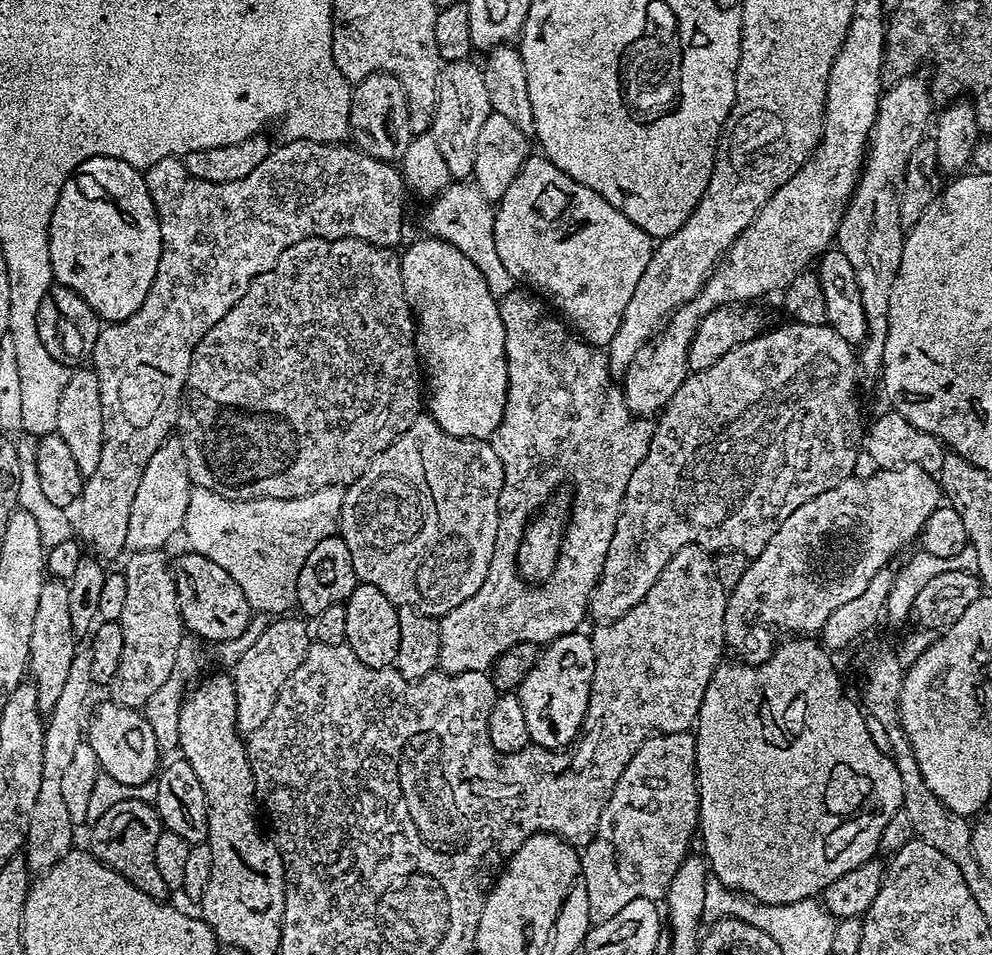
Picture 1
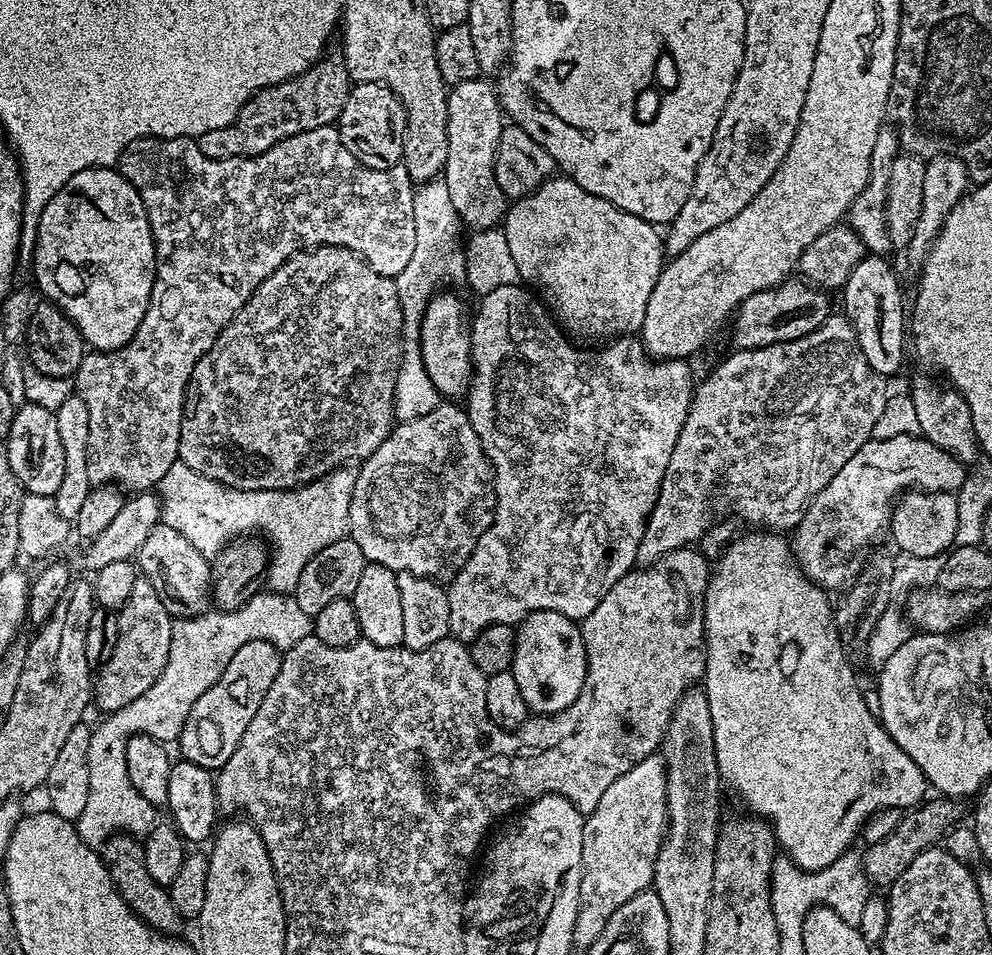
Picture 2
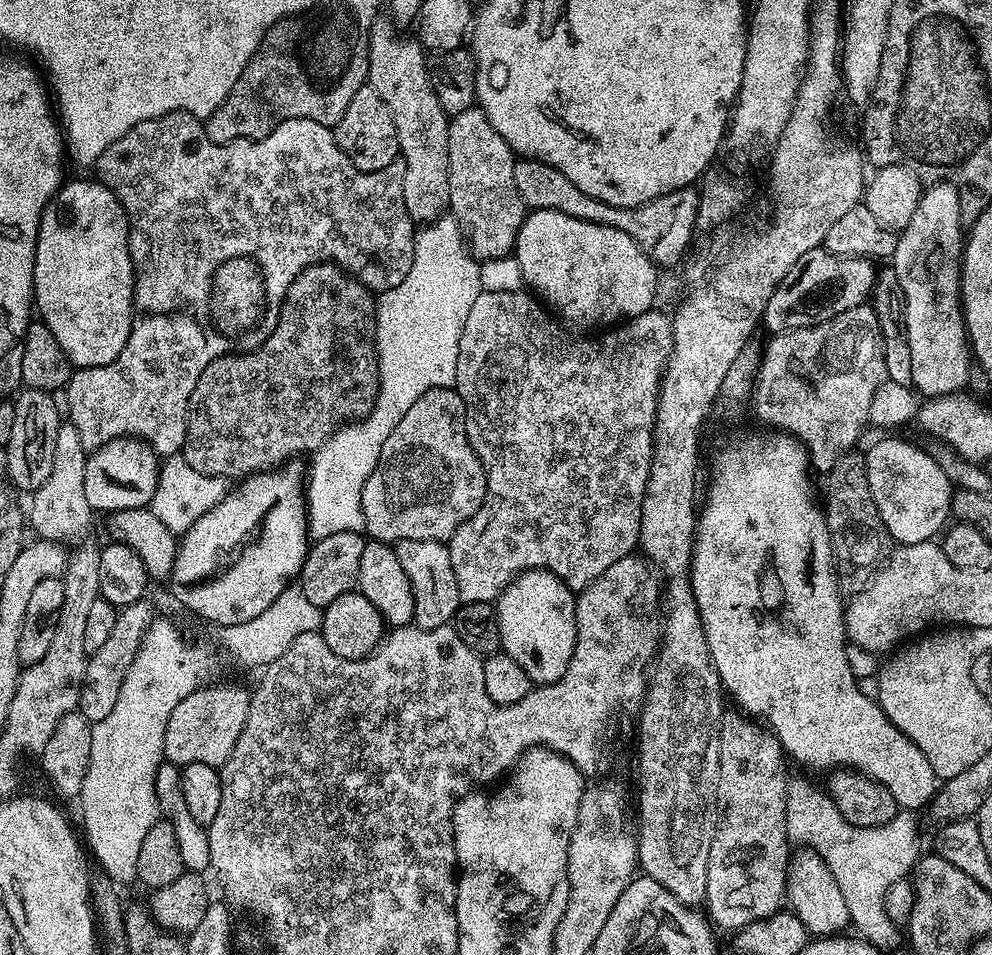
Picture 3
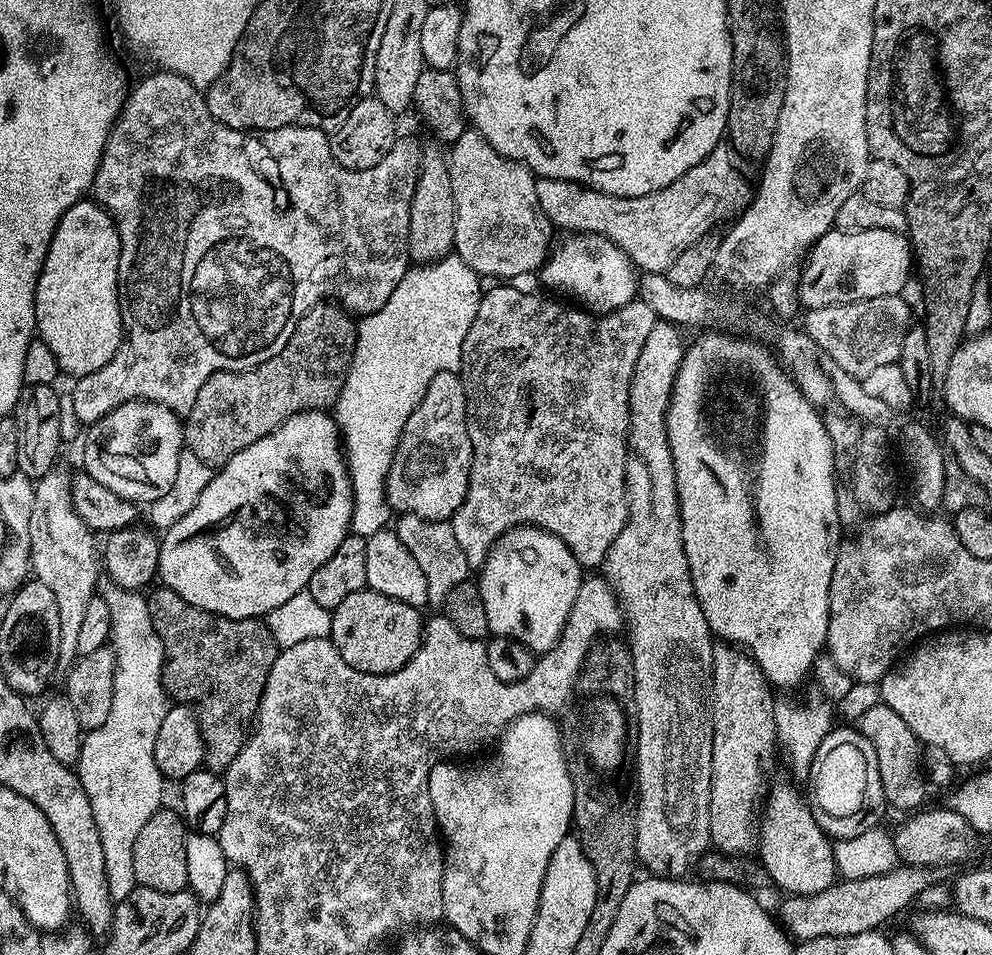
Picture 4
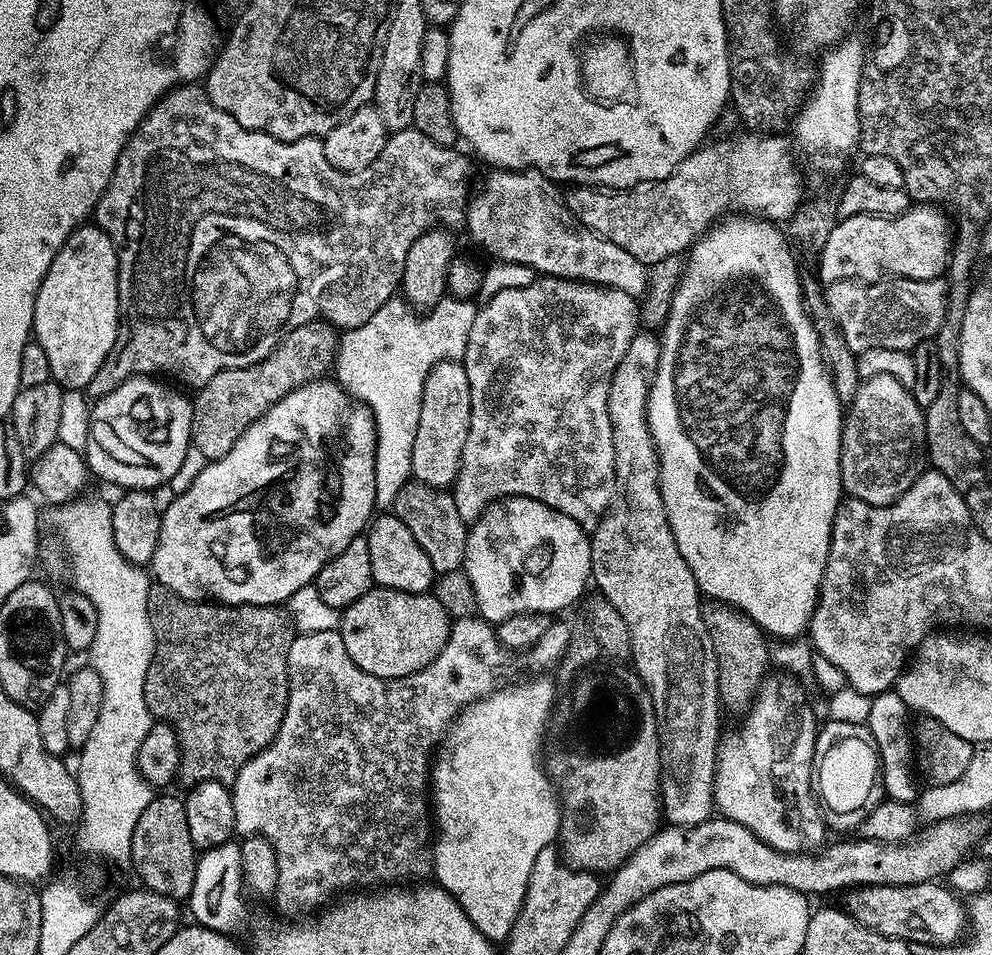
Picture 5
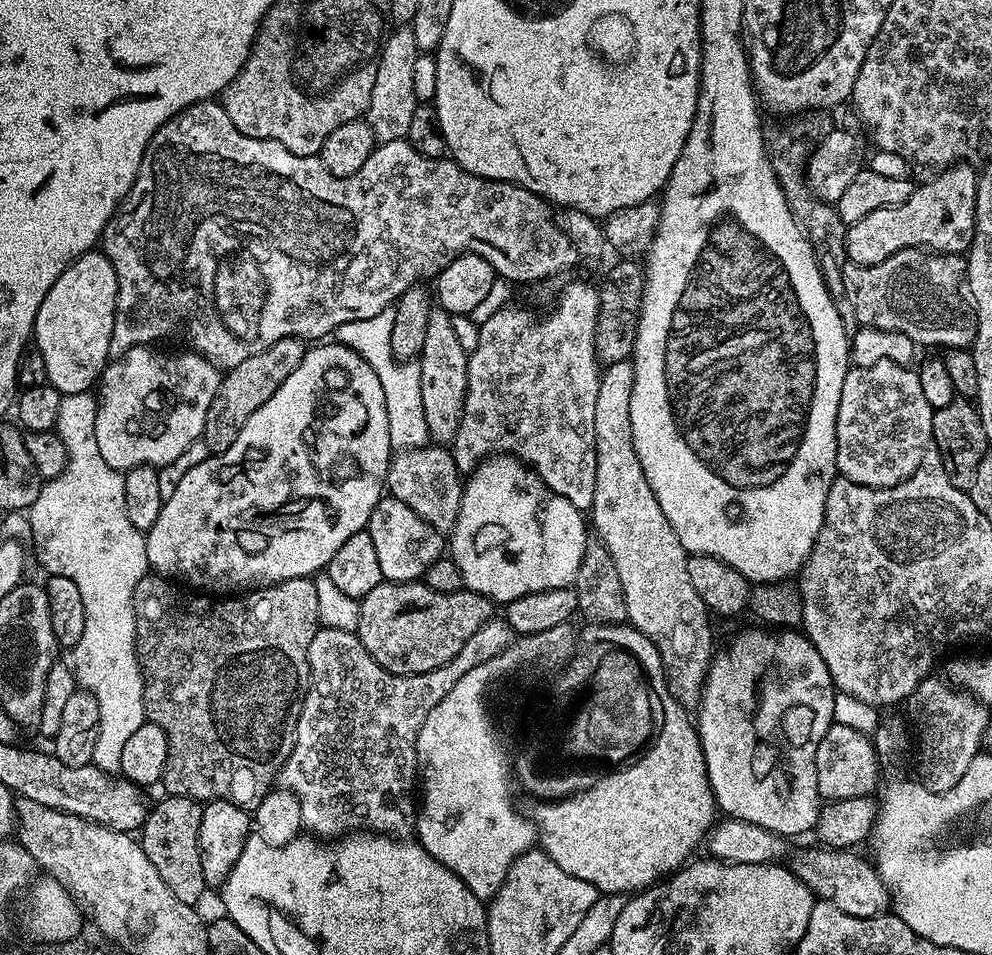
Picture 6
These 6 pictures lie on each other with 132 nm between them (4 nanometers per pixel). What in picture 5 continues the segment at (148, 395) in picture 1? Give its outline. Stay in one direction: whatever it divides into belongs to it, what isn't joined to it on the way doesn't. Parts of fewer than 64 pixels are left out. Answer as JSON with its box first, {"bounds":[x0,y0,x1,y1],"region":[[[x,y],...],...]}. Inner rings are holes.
{"bounds":[86,86,470,398],"region":[[[181,86],[172,89],[165,94],[157,104],[148,112],[148,117],[136,127],[136,133],[128,140],[127,146],[122,150],[122,154],[116,163],[114,174],[110,178],[108,188],[102,194],[102,198],[96,203],[96,211],[94,220],[98,227],[105,232],[114,242],[116,247],[116,257],[118,258],[118,298],[120,299],[120,328],[116,331],[116,345],[110,350],[110,354],[106,354],[106,362],[102,362],[102,366],[98,366],[98,374],[94,374],[94,378],[90,378],[86,392],[89,397],[99,398],[110,394],[110,390],[114,390],[118,386],[122,386],[124,380],[137,374],[163,374],[165,377],[173,376],[176,380],[181,380],[184,384],[189,384],[192,390],[198,390],[206,382],[210,382],[210,378],[214,378],[214,374],[221,372],[223,368],[241,368],[242,366],[250,366],[256,364],[262,358],[266,358],[280,343],[280,339],[290,330],[294,330],[298,326],[308,324],[312,320],[325,320],[337,330],[347,330],[362,326],[362,322],[370,322],[370,318],[374,314],[378,314],[378,310],[382,310],[382,306],[387,300],[393,299],[397,295],[398,289],[401,287],[400,279],[404,273],[404,263],[406,262],[406,254],[410,250],[410,246],[423,232],[429,231],[433,227],[432,212],[441,212],[444,216],[452,216],[455,212],[463,213],[470,199],[468,193],[468,160],[456,148],[447,148],[446,146],[438,146],[438,142],[430,142],[430,138],[426,138],[426,134],[422,134],[417,128],[404,128],[401,132],[393,132],[389,135],[386,146],[382,146],[382,154],[378,154],[378,158],[366,170],[361,172],[339,172],[334,166],[330,166],[330,162],[326,162],[324,157],[324,141],[323,139],[307,136],[301,140],[275,140],[270,134],[265,132],[251,132],[248,128],[238,126],[238,122],[234,122],[234,118],[230,118],[230,114],[226,114],[222,110],[218,110],[218,106],[214,106],[214,102],[210,102],[207,91],[200,86]]]}

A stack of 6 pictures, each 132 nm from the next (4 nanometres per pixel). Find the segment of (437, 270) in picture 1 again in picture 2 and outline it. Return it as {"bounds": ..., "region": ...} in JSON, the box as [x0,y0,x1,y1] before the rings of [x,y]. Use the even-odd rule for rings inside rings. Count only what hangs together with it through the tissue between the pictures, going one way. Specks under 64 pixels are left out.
{"bounds":[420,293,472,398],"region":[[[441,293],[426,306],[420,323],[420,353],[441,397],[460,398],[467,393],[472,382],[472,338],[466,316],[464,320],[464,304],[458,297]]]}

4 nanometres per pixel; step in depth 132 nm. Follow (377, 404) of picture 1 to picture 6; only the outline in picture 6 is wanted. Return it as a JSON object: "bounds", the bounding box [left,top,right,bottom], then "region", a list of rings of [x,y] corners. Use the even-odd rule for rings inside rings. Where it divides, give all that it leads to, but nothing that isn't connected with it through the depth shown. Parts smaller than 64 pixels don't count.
{"bounds":[203,336,306,453],"region":[[[284,336],[274,346],[246,358],[246,362],[238,362],[238,366],[227,369],[223,373],[218,394],[214,394],[214,402],[210,402],[210,410],[206,410],[206,426],[203,440],[209,453],[225,452],[234,446],[234,438],[246,426],[250,414],[258,410],[258,406],[266,406],[270,398],[274,398],[274,390],[298,370],[298,362],[302,362],[306,351],[305,341],[299,336]]]}

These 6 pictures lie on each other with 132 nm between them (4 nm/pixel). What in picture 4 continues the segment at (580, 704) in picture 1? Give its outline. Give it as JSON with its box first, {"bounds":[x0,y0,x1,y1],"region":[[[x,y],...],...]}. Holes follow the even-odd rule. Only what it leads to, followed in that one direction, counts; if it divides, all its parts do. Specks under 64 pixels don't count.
{"bounds":[478,524,582,654],"region":[[[531,524],[511,528],[492,543],[478,575],[492,636],[514,638],[537,654],[546,653],[557,644],[582,579],[582,565],[562,538]]]}

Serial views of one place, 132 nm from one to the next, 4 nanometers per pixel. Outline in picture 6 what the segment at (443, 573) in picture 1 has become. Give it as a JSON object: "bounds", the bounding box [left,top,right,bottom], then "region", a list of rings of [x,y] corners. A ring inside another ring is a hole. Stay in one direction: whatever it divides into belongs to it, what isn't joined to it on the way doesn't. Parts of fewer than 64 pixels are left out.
{"bounds":[418,307,470,446],"region":[[[433,307],[430,314],[430,326],[426,326],[426,342],[422,342],[422,350],[418,357],[420,385],[422,386],[422,408],[426,414],[428,438],[431,443],[437,446],[451,445],[452,440],[458,434],[458,426],[464,413],[464,399],[468,389],[468,357],[470,352],[466,344],[464,348],[452,322],[454,322],[453,317],[444,312],[441,307]]]}

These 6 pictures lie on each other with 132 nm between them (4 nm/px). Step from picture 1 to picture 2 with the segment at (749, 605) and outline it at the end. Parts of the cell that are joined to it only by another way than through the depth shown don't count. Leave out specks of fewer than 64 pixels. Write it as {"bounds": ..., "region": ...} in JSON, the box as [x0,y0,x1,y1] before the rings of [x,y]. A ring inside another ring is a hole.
{"bounds":[790,435,965,590],"region":[[[919,435],[867,440],[862,446],[862,450],[858,450],[858,454],[854,454],[854,458],[850,458],[850,462],[846,462],[846,466],[842,466],[842,470],[838,470],[838,474],[834,474],[834,478],[830,478],[830,482],[826,482],[824,489],[804,509],[804,517],[794,529],[796,537],[791,537],[790,540],[801,572],[825,590],[847,589],[850,582],[857,579],[858,572],[855,567],[852,569],[850,565],[844,564],[844,560],[854,559],[859,552],[867,553],[869,551],[867,548],[883,532],[885,535],[889,531],[892,510],[901,494],[909,490],[955,494],[963,486],[965,475],[965,465],[961,464],[955,456]]]}

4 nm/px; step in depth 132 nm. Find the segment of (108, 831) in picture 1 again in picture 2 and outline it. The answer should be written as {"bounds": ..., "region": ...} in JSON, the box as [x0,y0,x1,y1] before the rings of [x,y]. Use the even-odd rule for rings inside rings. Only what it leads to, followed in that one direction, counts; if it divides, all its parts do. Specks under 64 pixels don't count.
{"bounds":[102,834,186,937],"region":[[[127,834],[110,837],[102,845],[102,859],[118,894],[122,894],[130,910],[143,924],[149,924],[155,932],[163,932],[166,936],[179,937],[183,933],[180,931],[186,927],[186,921],[178,914],[167,887],[150,878],[150,870],[146,870],[144,846],[137,837]]]}

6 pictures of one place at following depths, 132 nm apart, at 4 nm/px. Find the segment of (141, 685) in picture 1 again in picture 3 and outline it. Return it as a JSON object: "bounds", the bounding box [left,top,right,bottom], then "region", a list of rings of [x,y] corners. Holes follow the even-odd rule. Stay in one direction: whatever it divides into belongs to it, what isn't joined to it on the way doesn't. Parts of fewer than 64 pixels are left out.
{"bounds":[78,599,154,722],"region":[[[143,599],[119,609],[110,638],[106,638],[104,645],[88,657],[78,710],[89,722],[104,720],[106,714],[114,710],[114,702],[118,702],[118,690],[122,690],[122,682],[142,646],[142,638],[146,638],[146,630],[154,622],[152,608],[148,603],[147,599]]]}

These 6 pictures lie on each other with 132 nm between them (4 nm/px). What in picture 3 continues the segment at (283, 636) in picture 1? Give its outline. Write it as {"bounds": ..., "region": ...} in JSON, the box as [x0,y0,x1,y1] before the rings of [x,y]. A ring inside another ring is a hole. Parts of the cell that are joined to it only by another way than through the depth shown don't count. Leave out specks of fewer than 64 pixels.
{"bounds":[164,684,252,769],"region":[[[215,684],[194,690],[194,694],[186,694],[186,698],[174,706],[174,714],[170,714],[166,722],[164,760],[167,763],[183,766],[202,762],[219,769],[230,758],[242,734],[242,726],[246,726],[252,693],[240,684]]]}

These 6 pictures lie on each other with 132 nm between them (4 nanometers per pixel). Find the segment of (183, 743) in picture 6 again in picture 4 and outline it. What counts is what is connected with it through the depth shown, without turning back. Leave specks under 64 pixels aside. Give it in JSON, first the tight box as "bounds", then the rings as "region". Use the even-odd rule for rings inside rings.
{"bounds":[146,587,277,774],"region":[[[156,587],[147,593],[146,599],[150,622],[164,647],[164,691],[173,701],[187,704],[194,709],[204,743],[203,767],[207,771],[223,774],[227,772],[230,762],[238,758],[250,735],[250,722],[256,719],[266,678],[270,678],[270,666],[274,666],[276,661],[277,642],[263,619],[235,620],[215,616],[198,606],[190,606],[190,602],[178,598],[174,590]]]}

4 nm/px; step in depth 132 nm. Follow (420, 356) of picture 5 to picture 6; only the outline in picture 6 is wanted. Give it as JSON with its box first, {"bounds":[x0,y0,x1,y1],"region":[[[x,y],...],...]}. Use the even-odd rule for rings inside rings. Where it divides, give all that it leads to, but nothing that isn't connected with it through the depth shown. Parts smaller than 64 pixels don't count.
{"bounds":[334,307,429,449],"region":[[[395,307],[374,314],[374,318],[346,322],[338,326],[334,333],[337,344],[353,348],[378,374],[382,382],[382,394],[386,394],[386,422],[390,422],[390,442],[393,449],[422,448],[429,443],[426,414],[422,408],[422,386],[420,385],[420,366],[416,362],[401,362],[390,348],[390,330],[394,330]]]}

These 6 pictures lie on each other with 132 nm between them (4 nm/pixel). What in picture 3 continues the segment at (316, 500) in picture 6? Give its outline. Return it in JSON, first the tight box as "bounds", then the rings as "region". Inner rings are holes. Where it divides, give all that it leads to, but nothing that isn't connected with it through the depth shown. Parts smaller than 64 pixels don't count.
{"bounds":[170,462,310,628],"region":[[[288,462],[271,470],[257,472],[255,476],[243,477],[237,483],[240,485],[237,488],[235,485],[229,491],[228,496],[222,498],[222,502],[218,502],[218,506],[214,506],[214,510],[202,514],[202,518],[198,518],[198,522],[194,522],[194,526],[190,526],[190,530],[179,537],[170,577],[171,583],[176,583],[172,588],[172,592],[194,615],[201,616],[202,619],[209,620],[210,623],[216,624],[215,626],[220,628],[250,622],[250,618],[258,618],[258,614],[262,614],[262,610],[266,610],[266,606],[270,606],[276,601],[278,594],[282,594],[282,590],[289,587],[290,582],[299,577],[300,567],[304,564],[304,559],[308,557],[310,537],[308,535],[308,506],[304,493],[306,488],[306,468],[305,465],[302,466],[296,463],[300,462]]]}

